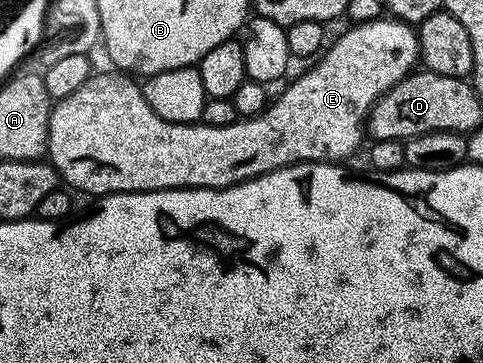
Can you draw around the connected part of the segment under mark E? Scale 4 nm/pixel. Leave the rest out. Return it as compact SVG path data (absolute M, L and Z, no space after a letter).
M380 16L368 22L356 22L348 25L348 27L348 30L345 31L332 46L330 43L330 45L322 51L318 61L311 64L316 64L316 66L309 67L300 78L293 79L276 98L274 95L273 101L266 109L263 109L254 117L240 117L238 122L229 124L225 128L209 128L202 124L192 124L190 122L177 124L176 122L161 120L161 116L157 116L157 112L153 112L153 108L149 108L140 83L136 81L134 77L128 76L123 72L110 72L111 74L92 73L91 79L85 84L81 84L81 88L77 88L77 92L73 92L73 96L60 98L51 107L49 136L47 137L47 154L49 155L49 161L51 165L58 170L60 179L62 179L72 191L84 190L85 193L91 194L90 196L133 194L144 190L185 190L188 188L222 190L224 186L236 186L238 182L248 182L251 178L279 170L283 166L292 166L298 162L342 163L344 160L347 160L343 158L349 157L359 145L361 145L360 147L364 145L363 138L365 139L367 115L371 113L373 104L378 100L379 95L389 92L389 88L393 88L393 84L397 84L406 74L412 73L419 62L419 36L414 25L400 22L399 19L390 16Z

